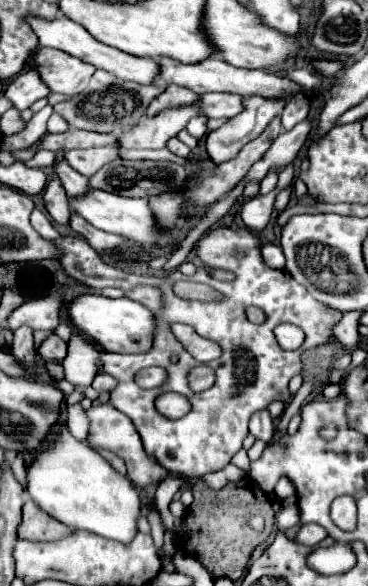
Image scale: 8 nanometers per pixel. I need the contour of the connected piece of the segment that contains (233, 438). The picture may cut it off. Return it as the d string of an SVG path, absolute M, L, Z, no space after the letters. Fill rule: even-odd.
M216 228L206 234L198 242L198 258L206 264L206 268L232 272L236 280L214 280L206 268L198 268L194 276L182 276L180 272L168 274L166 282L160 286L160 290L164 292L164 304L168 304L168 308L164 308L164 312L156 312L158 330L152 350L144 354L104 352L100 358L102 372L118 378L118 386L112 390L110 402L114 404L114 408L132 418L138 434L142 436L146 452L150 456L156 456L156 460L160 460L160 464L172 474L194 478L218 472L226 464L230 464L232 456L242 448L242 440L248 436L248 420L252 412L266 408L274 400L290 400L288 382L294 374L302 372L300 354L318 344L326 344L332 338L332 324L342 316L342 312L314 300L306 288L302 288L300 284L296 284L296 280L292 280L292 276L288 276L288 272L268 268L260 256L258 244L260 238L250 230ZM238 252L242 254L242 258L236 256ZM176 280L208 284L220 290L226 298L220 302L182 300L172 290L172 284ZM246 306L260 306L266 314L264 324L250 324L244 314ZM174 322L190 324L202 338L214 340L222 348L222 356L218 360L212 360L210 366L216 370L216 384L206 392L192 392L188 386L188 372L198 366L198 362L172 334L170 324ZM282 322L296 324L306 334L304 344L294 352L286 352L276 344L272 330ZM172 356L180 356L180 360L170 362ZM148 366L164 368L168 372L168 380L158 388L142 390L140 386L136 386L134 374ZM162 392L180 392L188 396L192 402L192 412L188 412L188 416L180 420L168 420L160 416L154 408L154 398Z

